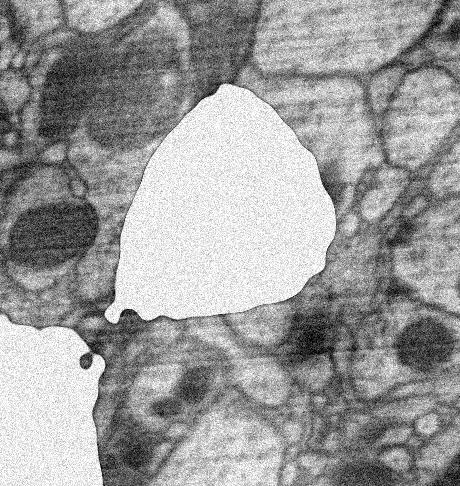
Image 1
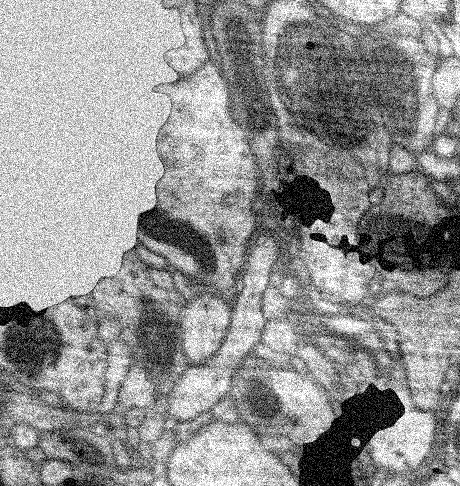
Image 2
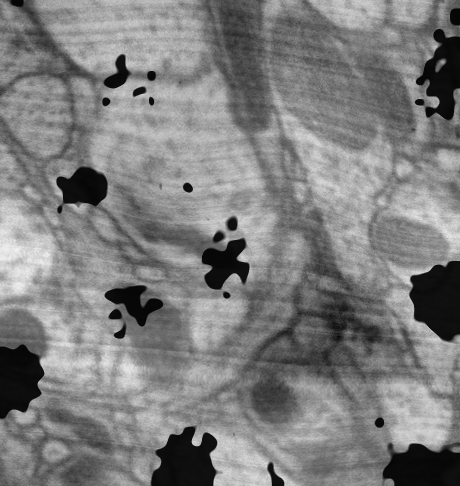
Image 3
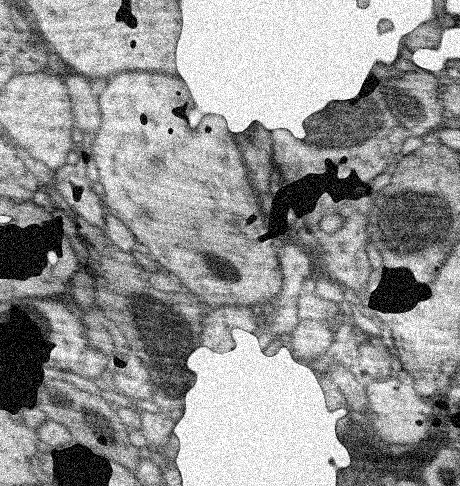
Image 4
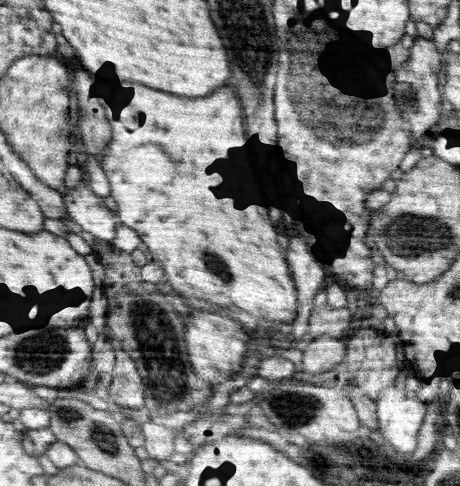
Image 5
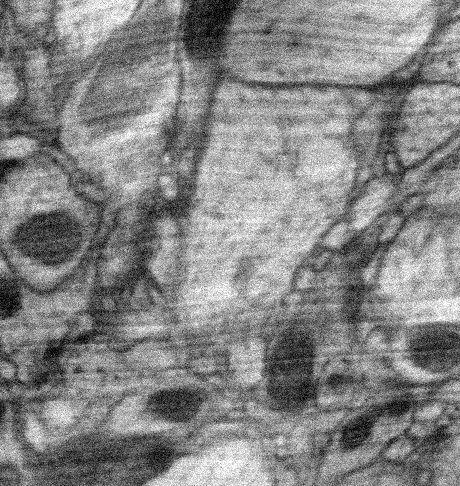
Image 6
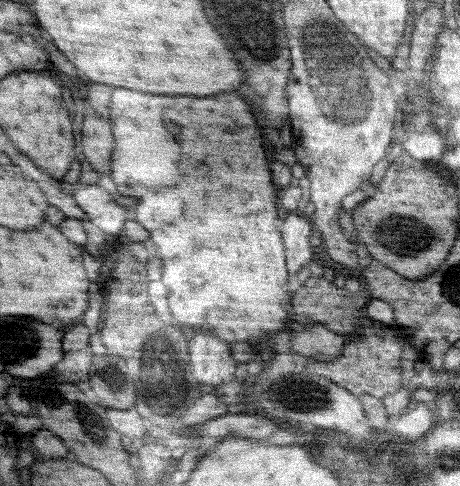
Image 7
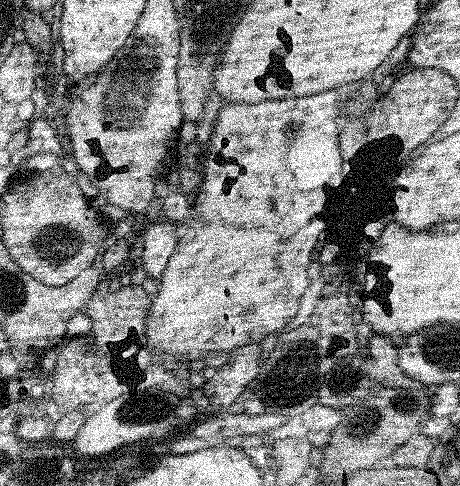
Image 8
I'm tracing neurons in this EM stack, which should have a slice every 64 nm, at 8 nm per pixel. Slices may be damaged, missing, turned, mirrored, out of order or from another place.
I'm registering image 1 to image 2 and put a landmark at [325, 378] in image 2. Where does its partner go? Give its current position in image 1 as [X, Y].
[123, 371]

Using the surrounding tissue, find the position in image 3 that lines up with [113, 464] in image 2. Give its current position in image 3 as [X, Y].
[114, 445]

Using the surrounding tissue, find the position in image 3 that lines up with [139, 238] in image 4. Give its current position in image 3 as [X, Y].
[127, 231]

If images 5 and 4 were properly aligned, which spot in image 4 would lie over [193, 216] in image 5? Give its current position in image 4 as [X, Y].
[189, 226]

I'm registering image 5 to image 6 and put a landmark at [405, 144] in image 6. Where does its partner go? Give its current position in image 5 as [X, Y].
[57, 155]

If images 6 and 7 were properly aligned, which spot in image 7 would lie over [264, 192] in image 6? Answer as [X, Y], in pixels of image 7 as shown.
[207, 189]

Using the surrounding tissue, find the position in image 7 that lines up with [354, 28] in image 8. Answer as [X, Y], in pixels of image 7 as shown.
[99, 28]

